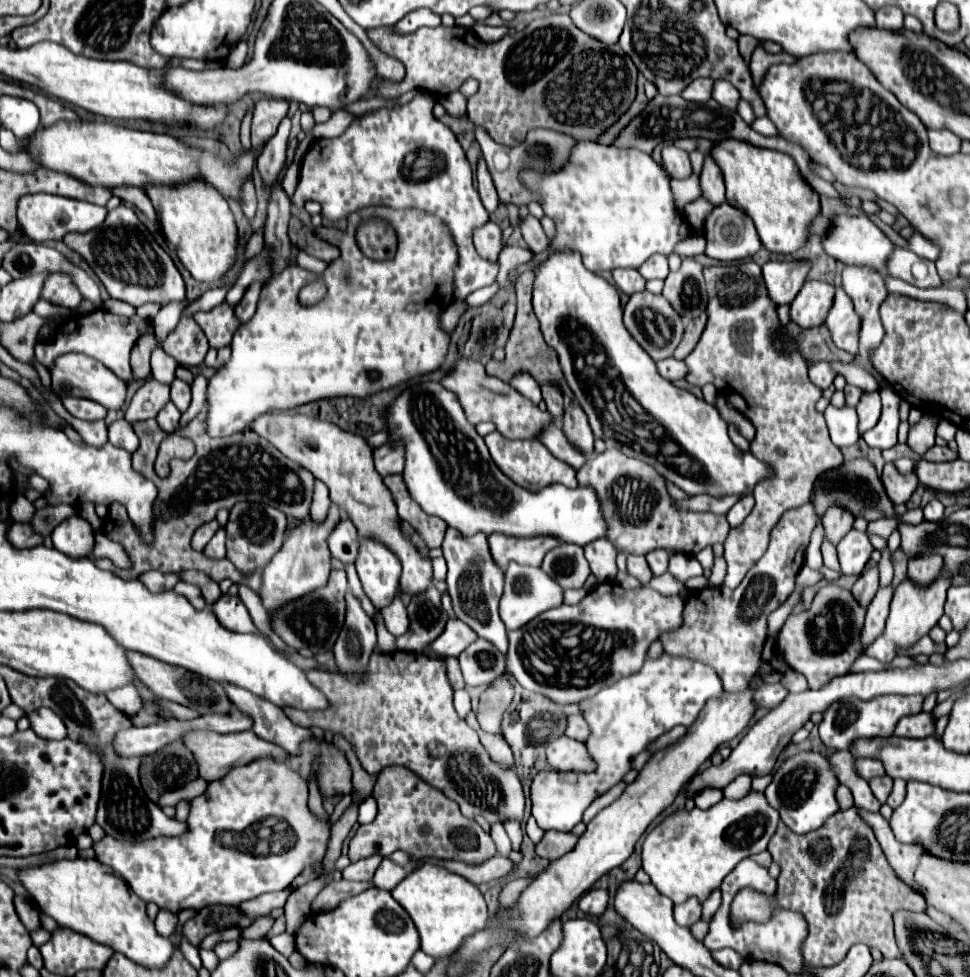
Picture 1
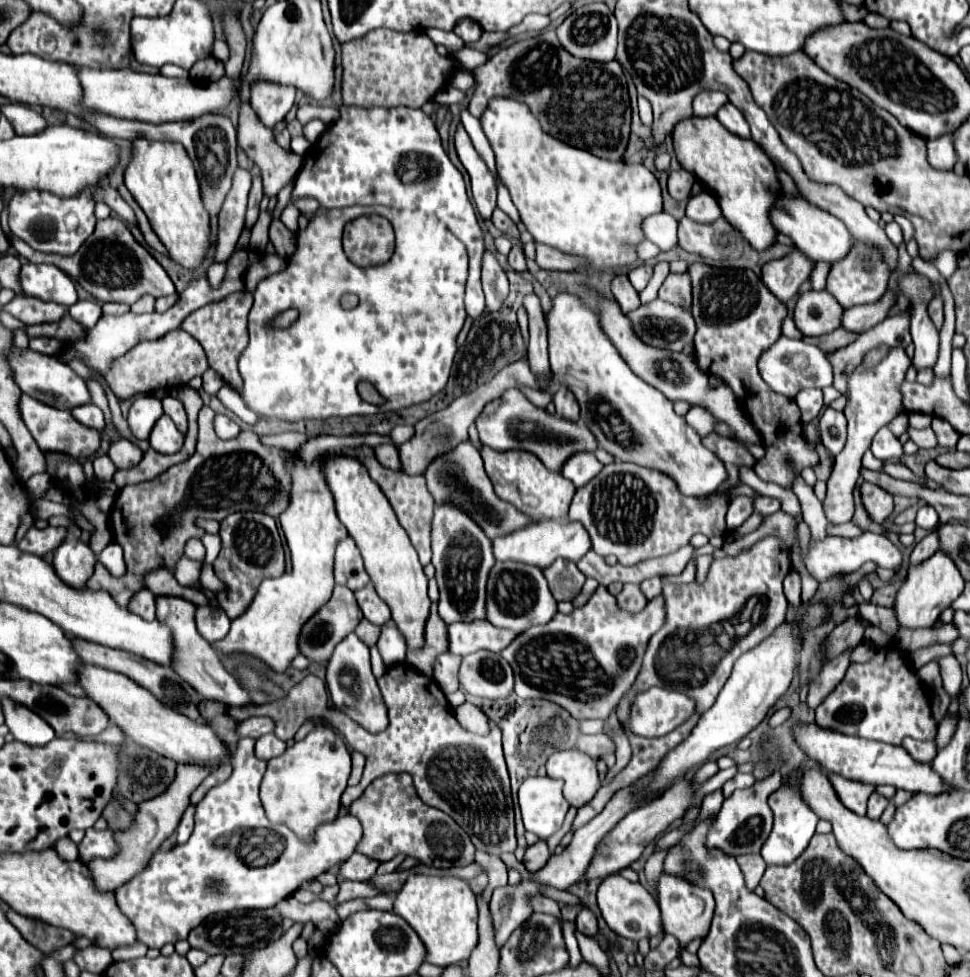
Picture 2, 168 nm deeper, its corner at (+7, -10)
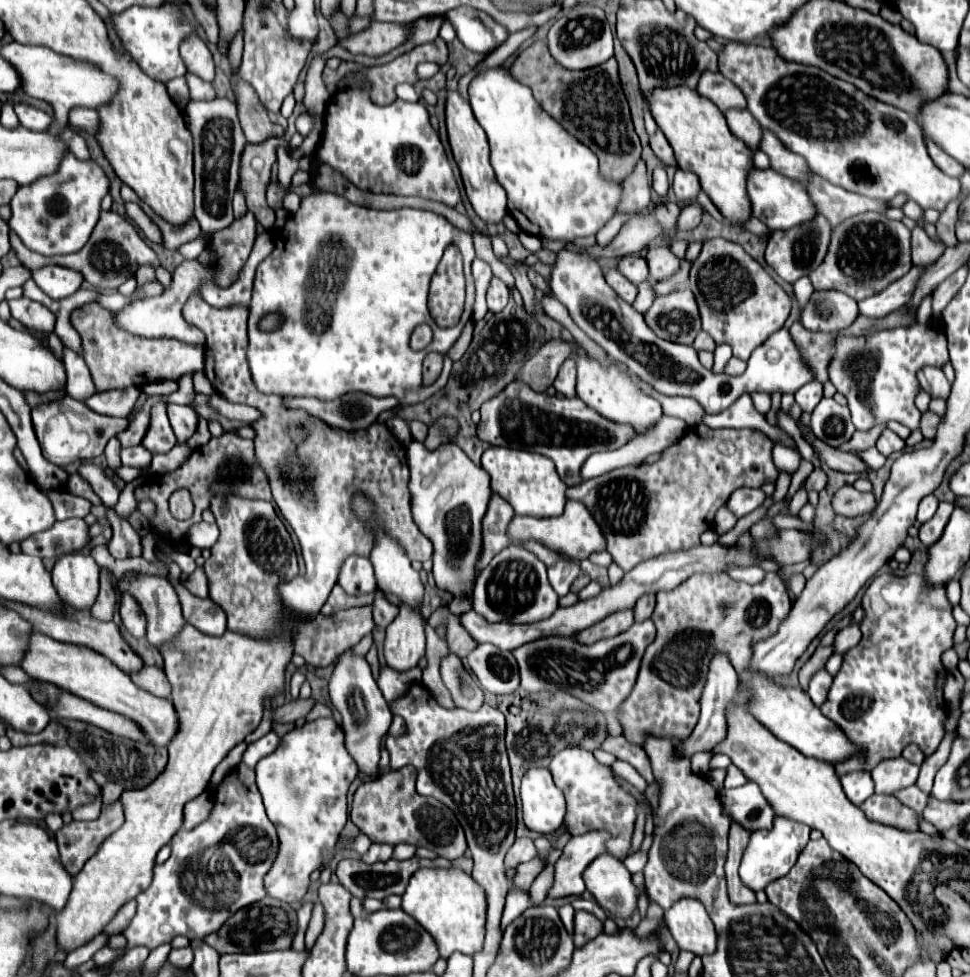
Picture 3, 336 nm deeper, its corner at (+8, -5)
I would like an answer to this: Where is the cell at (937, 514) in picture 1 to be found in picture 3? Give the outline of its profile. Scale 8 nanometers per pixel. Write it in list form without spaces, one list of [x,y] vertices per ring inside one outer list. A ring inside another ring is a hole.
[[[927,495],[927,497],[923,497],[923,499],[921,499],[921,503],[919,503],[917,521],[919,521],[919,523],[925,523],[925,521],[929,521],[929,519],[935,515],[935,511],[937,511],[937,505],[939,505],[939,501],[937,501],[933,495]]]

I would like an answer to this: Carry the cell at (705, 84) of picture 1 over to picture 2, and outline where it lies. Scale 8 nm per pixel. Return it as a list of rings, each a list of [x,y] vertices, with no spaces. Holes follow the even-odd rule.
[[[700,92],[694,98],[694,116],[714,116],[726,102],[724,92]]]

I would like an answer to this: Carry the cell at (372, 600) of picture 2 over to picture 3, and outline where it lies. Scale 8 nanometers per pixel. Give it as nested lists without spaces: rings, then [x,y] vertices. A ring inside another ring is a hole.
[[[375,591],[375,601],[373,601],[373,621],[375,621],[375,625],[387,627],[397,617],[397,613],[399,613],[399,609],[393,603],[389,603],[381,591]]]

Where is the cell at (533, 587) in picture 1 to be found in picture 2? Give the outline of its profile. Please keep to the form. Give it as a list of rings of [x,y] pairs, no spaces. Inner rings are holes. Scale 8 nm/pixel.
[[[496,562],[486,584],[486,620],[498,628],[524,632],[530,626],[544,624],[556,614],[556,600],[552,598],[542,568],[522,562]]]

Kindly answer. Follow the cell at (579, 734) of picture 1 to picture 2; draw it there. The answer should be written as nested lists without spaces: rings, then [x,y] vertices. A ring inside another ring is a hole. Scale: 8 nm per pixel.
[[[594,734],[594,736],[580,736],[578,738],[578,744],[576,744],[578,750],[582,750],[584,754],[590,754],[592,758],[600,758],[604,754],[614,754],[616,752],[616,746],[614,742],[606,736],[606,734]]]

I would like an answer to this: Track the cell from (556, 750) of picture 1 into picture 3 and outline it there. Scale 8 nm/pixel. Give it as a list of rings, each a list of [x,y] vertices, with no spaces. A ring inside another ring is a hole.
[[[567,747],[551,759],[549,771],[553,775],[555,785],[563,791],[565,801],[567,801],[565,821],[569,825],[569,835],[583,835],[591,829],[607,829],[613,833],[613,837],[607,841],[607,849],[613,857],[623,861],[627,857],[627,849],[631,845],[633,823],[637,817],[637,803],[613,779],[611,767],[601,765],[593,757],[593,753],[587,749]]]

